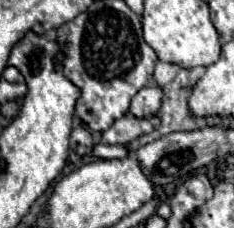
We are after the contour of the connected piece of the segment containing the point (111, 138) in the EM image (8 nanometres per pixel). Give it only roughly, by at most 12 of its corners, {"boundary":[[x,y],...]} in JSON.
{"boundary":[[125,115],[101,135],[101,143],[127,145],[161,125],[157,115]]}

